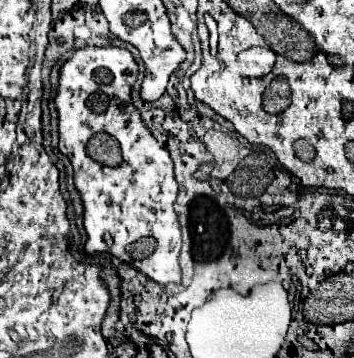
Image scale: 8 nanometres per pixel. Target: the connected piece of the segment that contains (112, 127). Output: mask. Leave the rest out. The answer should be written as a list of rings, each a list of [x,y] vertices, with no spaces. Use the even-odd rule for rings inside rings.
[[[86,45],[74,51],[68,61],[60,67],[60,81],[54,97],[54,105],[58,111],[58,133],[60,143],[58,149],[64,153],[72,167],[74,167],[74,185],[80,193],[84,205],[84,229],[88,241],[84,251],[90,253],[104,253],[110,251],[120,257],[124,263],[130,264],[148,279],[156,281],[158,285],[180,283],[180,267],[178,267],[178,253],[182,247],[180,225],[174,213],[174,201],[178,195],[178,183],[172,171],[170,153],[158,145],[158,141],[150,135],[146,125],[140,119],[138,109],[130,101],[130,89],[136,81],[138,67],[130,51],[120,47],[92,47]],[[106,235],[112,235],[112,247],[106,245]],[[143,237],[154,237],[156,249],[144,261],[134,261],[126,253],[126,245],[138,241]]]

